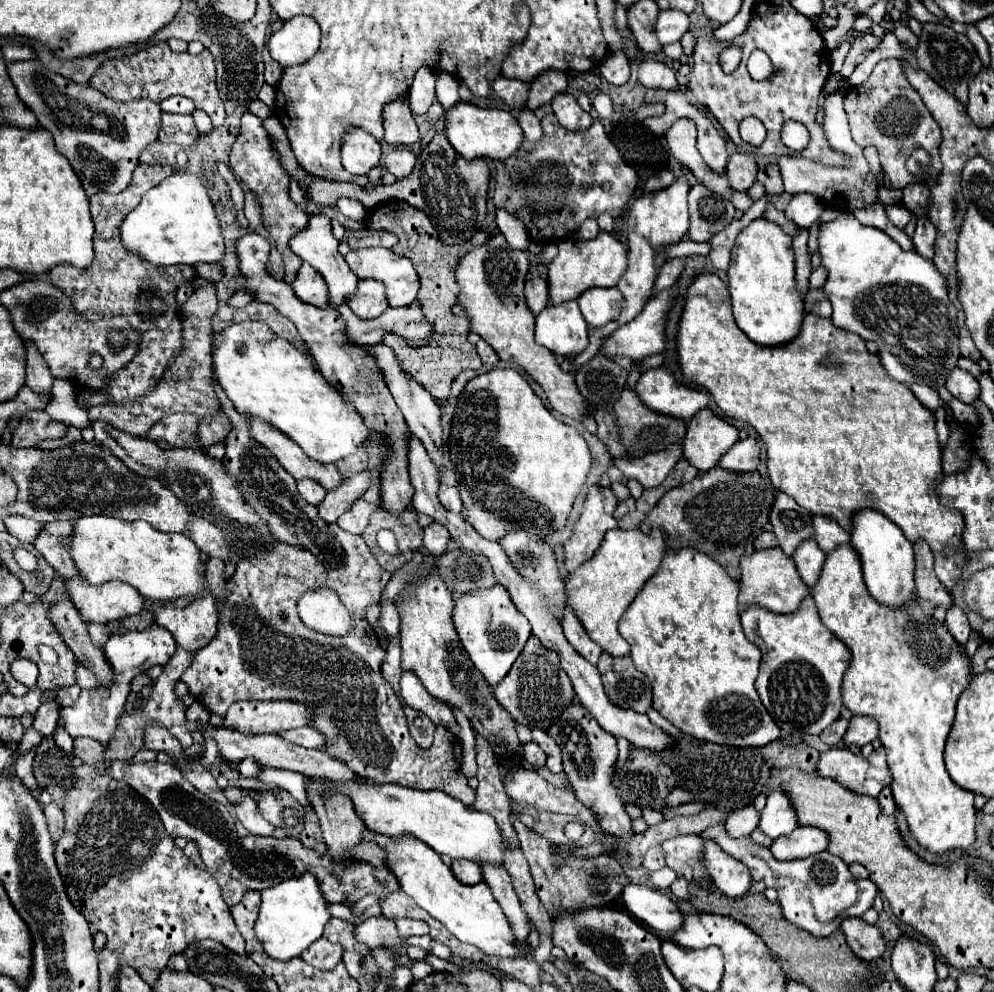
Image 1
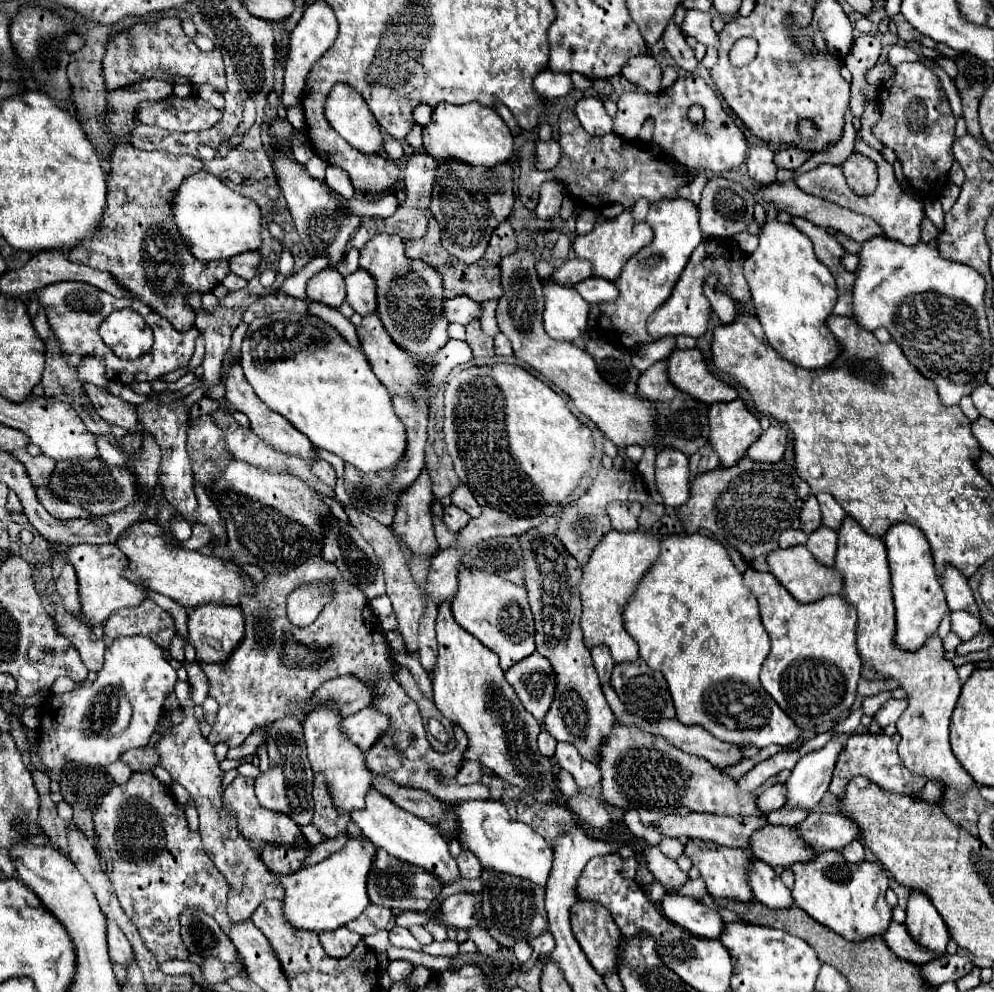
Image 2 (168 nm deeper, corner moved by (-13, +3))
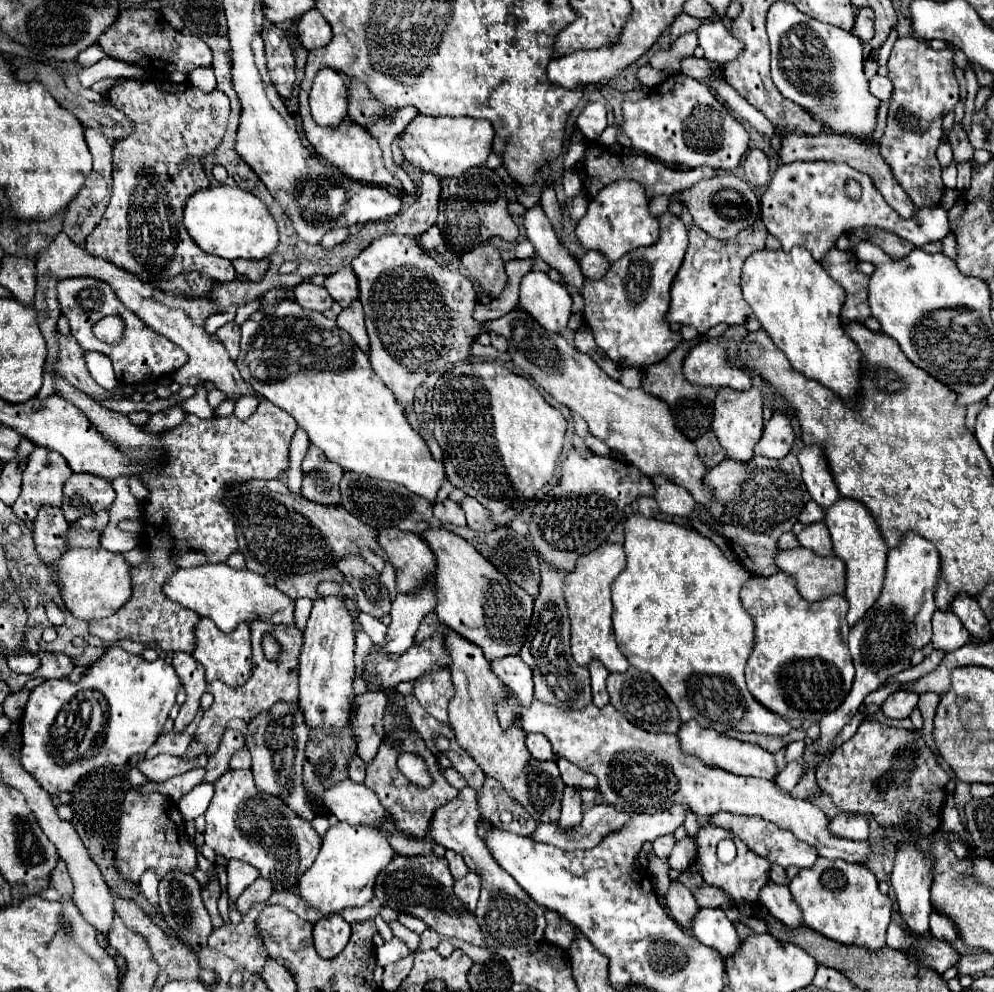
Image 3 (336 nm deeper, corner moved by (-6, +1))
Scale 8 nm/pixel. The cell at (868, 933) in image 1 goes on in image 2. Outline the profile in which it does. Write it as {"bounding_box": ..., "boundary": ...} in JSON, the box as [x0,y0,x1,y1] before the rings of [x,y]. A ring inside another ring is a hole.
{"bounding_box":[882,922,934,964],"boundary":[[[890,922],[888,930],[884,932],[882,940],[886,942],[886,946],[898,954],[898,958],[914,962],[914,964],[926,964],[930,960],[934,960],[932,954],[926,954],[906,932],[904,924],[898,922]]]}

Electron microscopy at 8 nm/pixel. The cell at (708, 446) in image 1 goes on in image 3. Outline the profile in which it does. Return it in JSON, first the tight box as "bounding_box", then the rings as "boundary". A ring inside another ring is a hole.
{"bounding_box":[713,388,763,462],"boundary":[[[721,388],[715,400],[713,432],[717,434],[719,444],[727,450],[727,456],[733,460],[747,462],[753,458],[753,448],[763,434],[763,396],[757,388],[737,392],[733,388]]]}

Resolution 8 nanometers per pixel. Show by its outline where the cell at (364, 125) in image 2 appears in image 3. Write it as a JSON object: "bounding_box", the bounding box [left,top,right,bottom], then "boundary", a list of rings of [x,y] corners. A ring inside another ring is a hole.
{"bounding_box":[309,68,347,126],"boundary":[[[331,68],[317,72],[309,96],[311,114],[321,126],[339,126],[347,118],[347,90],[343,86],[345,78]]]}

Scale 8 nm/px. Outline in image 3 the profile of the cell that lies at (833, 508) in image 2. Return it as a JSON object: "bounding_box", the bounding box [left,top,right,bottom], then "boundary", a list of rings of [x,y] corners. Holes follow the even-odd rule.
{"bounding_box":[797,446,839,508],"boundary":[[[805,446],[797,458],[801,462],[803,482],[811,498],[817,500],[821,508],[829,508],[831,504],[835,504],[839,498],[839,490],[829,472],[829,464],[825,464],[825,456],[821,456],[821,448]]]}

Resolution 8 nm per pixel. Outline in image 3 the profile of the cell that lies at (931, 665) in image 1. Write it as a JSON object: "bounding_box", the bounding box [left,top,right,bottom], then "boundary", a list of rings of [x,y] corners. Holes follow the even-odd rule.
{"bounding_box":[825,496,889,626],"boundary":[[[841,496],[833,506],[825,510],[825,524],[833,540],[833,554],[841,558],[847,566],[847,592],[845,592],[845,598],[849,602],[847,622],[849,626],[853,626],[863,618],[863,614],[875,604],[875,600],[881,594],[883,576],[885,576],[885,558],[889,546],[885,544],[881,530],[875,518],[871,516],[869,508],[859,500]]]}

